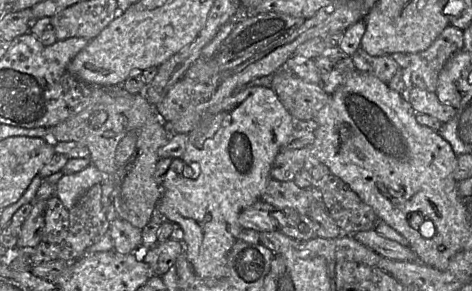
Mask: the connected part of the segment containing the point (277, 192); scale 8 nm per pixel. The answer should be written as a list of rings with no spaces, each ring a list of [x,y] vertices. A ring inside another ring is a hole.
[[[270,179],[260,200],[275,209],[293,209],[302,215],[308,215],[311,203],[319,199],[320,195],[320,188],[300,189],[294,181]]]

